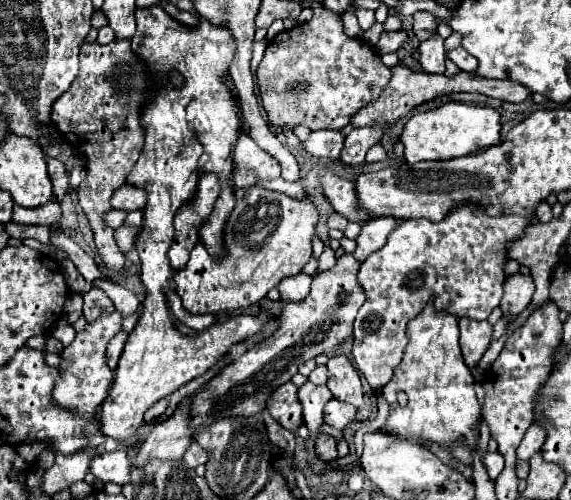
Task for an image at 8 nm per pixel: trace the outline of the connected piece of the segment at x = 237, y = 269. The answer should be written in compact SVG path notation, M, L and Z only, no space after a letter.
M250 187L250 189L236 189L236 207L228 217L226 231L224 231L224 241L226 241L226 253L222 259L214 259L208 255L204 245L196 245L190 253L190 261L182 271L176 273L176 293L182 299L182 305L190 313L218 313L238 309L238 307L248 307L266 293L276 287L284 277L298 275L302 267L308 263L312 255L312 237L316 233L316 223L318 223L318 209L312 201L310 195L304 199L294 199L286 193L280 191L270 191L264 187Z

